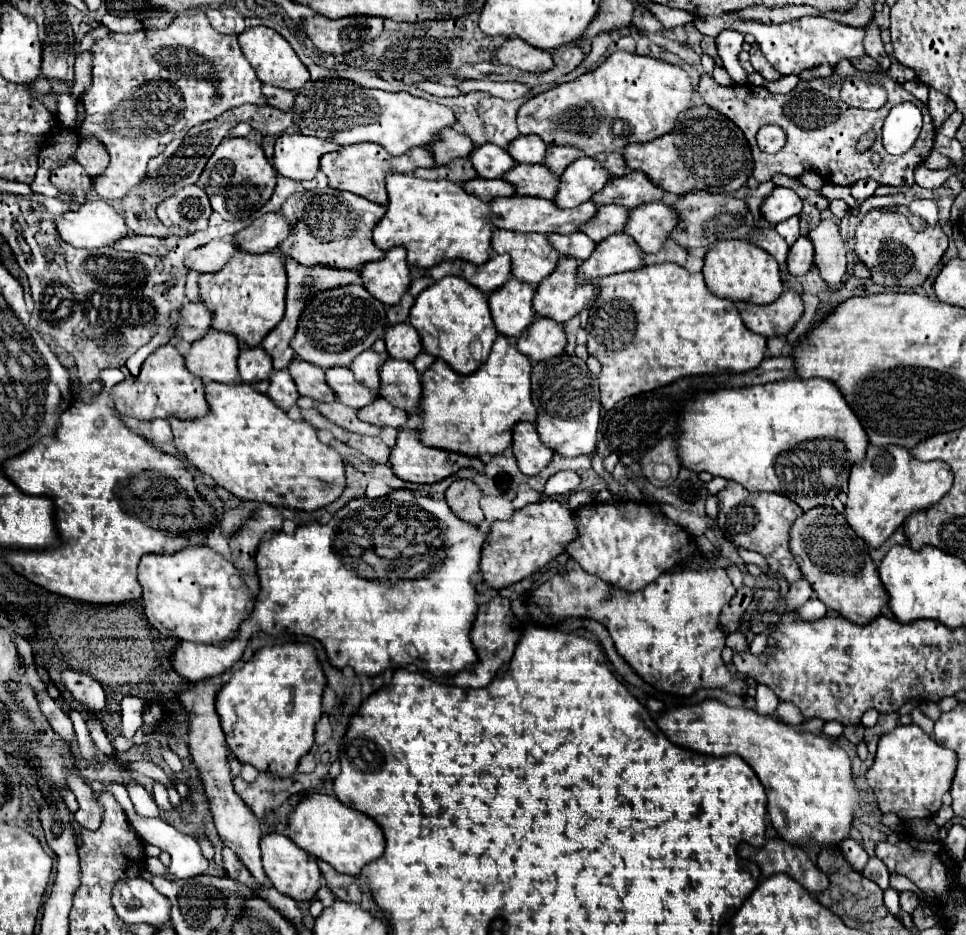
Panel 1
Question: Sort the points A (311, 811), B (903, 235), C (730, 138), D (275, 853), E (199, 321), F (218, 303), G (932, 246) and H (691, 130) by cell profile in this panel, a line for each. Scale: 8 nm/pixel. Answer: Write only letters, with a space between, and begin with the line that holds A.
A
B G
C H
D
E
F

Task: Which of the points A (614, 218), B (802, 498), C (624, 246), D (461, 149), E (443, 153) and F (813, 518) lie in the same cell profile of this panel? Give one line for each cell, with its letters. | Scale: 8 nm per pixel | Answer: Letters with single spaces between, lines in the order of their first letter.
A
B
C
D E
F

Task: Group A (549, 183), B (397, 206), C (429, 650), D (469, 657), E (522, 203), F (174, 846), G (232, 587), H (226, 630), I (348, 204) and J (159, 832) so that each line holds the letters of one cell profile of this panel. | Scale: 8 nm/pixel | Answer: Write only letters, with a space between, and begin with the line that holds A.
A
B
C D
E
F J
G H
I

